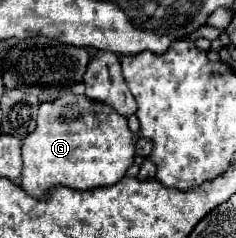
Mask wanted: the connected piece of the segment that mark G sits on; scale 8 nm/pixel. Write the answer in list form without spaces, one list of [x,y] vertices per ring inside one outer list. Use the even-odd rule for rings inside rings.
[[[64,95],[54,101],[44,101],[38,109],[36,117],[36,129],[28,133],[22,141],[22,175],[20,175],[20,185],[34,197],[42,197],[44,193],[50,191],[54,185],[64,185],[70,189],[94,189],[94,187],[106,187],[118,183],[126,169],[132,165],[132,159],[136,155],[136,147],[132,141],[132,131],[126,125],[124,115],[116,113],[112,107],[92,101],[86,95]]]

